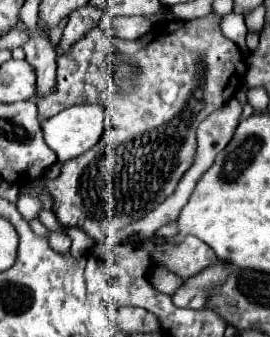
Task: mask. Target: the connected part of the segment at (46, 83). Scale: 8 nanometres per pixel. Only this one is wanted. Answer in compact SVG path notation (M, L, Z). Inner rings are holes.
M36 28L34 32L30 32L30 40L24 44L24 52L26 62L36 70L36 98L52 94L52 90L56 88L56 52L54 46L50 44L50 38L40 36L40 28Z

